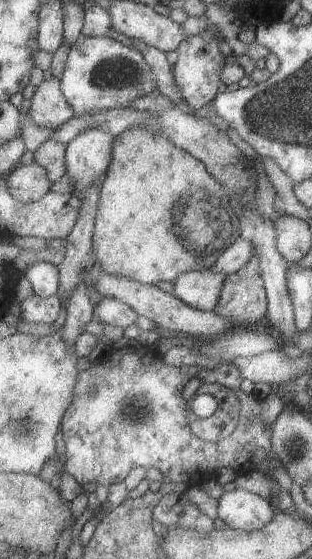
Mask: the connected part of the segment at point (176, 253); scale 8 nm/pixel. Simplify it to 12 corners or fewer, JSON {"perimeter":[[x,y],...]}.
{"perimeter":[[144,125],[115,136],[91,262],[143,284],[241,236],[227,189]]}

